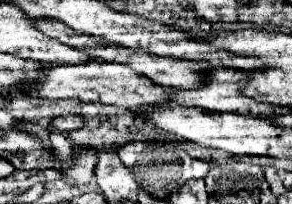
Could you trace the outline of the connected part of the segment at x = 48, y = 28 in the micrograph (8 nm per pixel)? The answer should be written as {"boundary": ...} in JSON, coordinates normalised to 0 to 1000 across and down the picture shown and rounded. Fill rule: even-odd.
{"boundary":[[[116,98],[116,127],[123,127],[144,167],[158,167],[158,176],[171,176],[171,186],[192,186],[192,196],[205,196],[212,216],[233,216],[240,176],[253,176],[247,137],[226,137],[226,118],[199,118],[199,98],[192,98],[192,108],[185,108],[185,98]]]}

